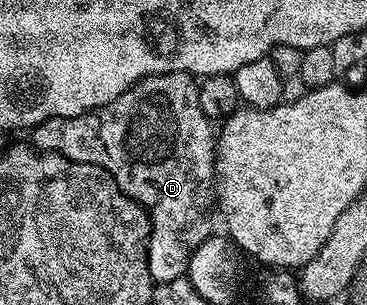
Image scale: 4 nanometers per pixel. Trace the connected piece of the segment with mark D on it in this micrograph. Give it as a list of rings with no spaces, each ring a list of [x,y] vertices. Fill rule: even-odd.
[[[182,71],[167,73],[166,75],[152,75],[146,79],[139,80],[133,87],[128,87],[115,101],[97,108],[95,111],[89,111],[86,115],[76,115],[75,117],[55,117],[37,124],[32,128],[31,139],[32,146],[38,151],[52,151],[54,155],[62,155],[76,163],[90,163],[96,167],[102,167],[117,183],[117,187],[128,199],[133,199],[140,207],[144,207],[149,214],[149,242],[145,248],[145,257],[149,272],[153,278],[154,284],[166,283],[182,278],[189,270],[189,262],[192,254],[195,253],[205,239],[211,235],[209,230],[209,210],[212,212],[215,207],[215,184],[213,182],[213,157],[215,154],[215,127],[214,124],[199,109],[199,93],[197,92],[199,83],[196,78]]]

